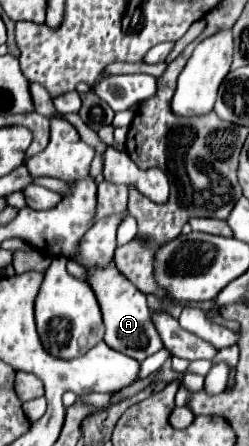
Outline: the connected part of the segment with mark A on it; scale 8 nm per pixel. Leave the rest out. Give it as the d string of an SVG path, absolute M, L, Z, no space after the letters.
M114 261L108 263L108 267L86 267L86 283L92 287L92 291L98 299L104 327L106 327L104 341L108 347L112 347L136 361L144 361L148 355L154 355L156 351L160 351L164 347L162 339L152 323L146 295L140 293L124 275L120 275L120 271L114 267Z

